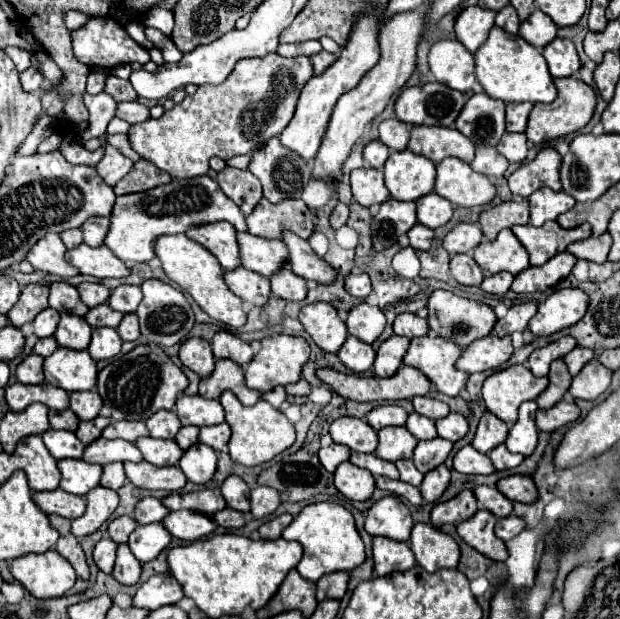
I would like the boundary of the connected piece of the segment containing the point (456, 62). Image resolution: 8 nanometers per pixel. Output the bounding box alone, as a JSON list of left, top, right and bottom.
[429,40,475,92]

